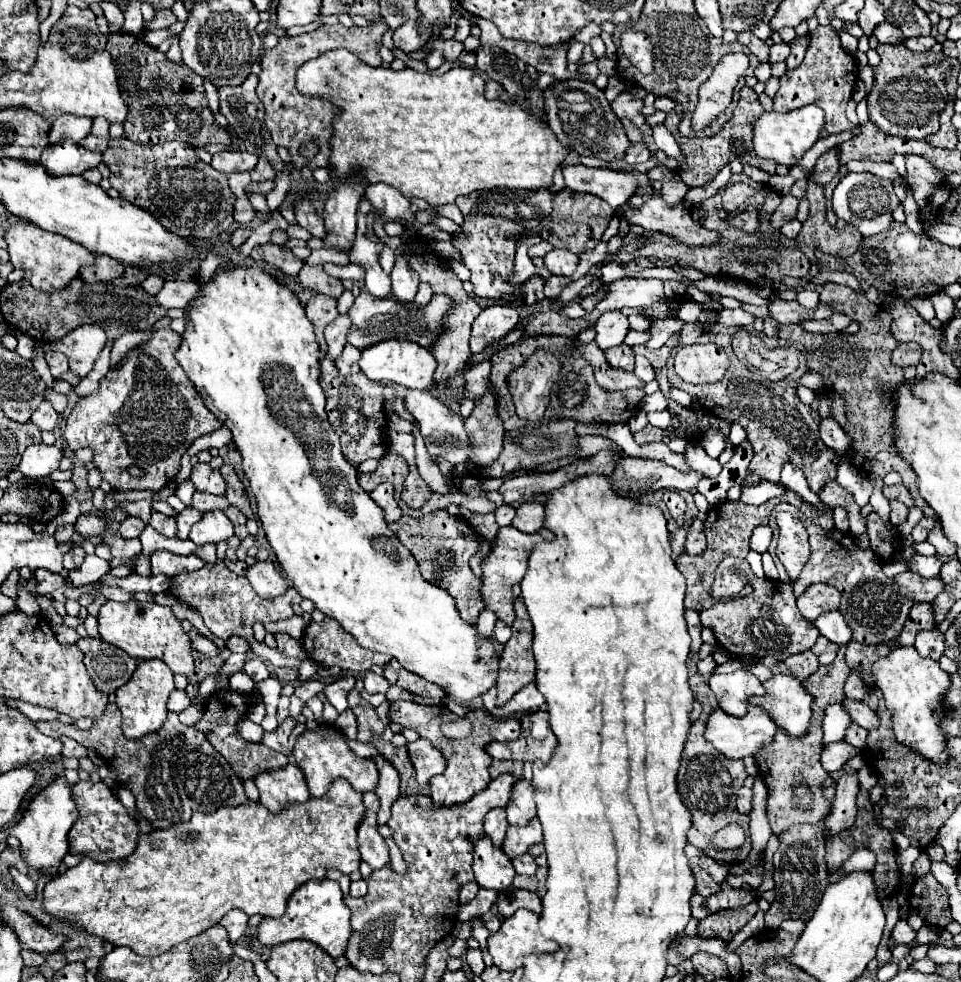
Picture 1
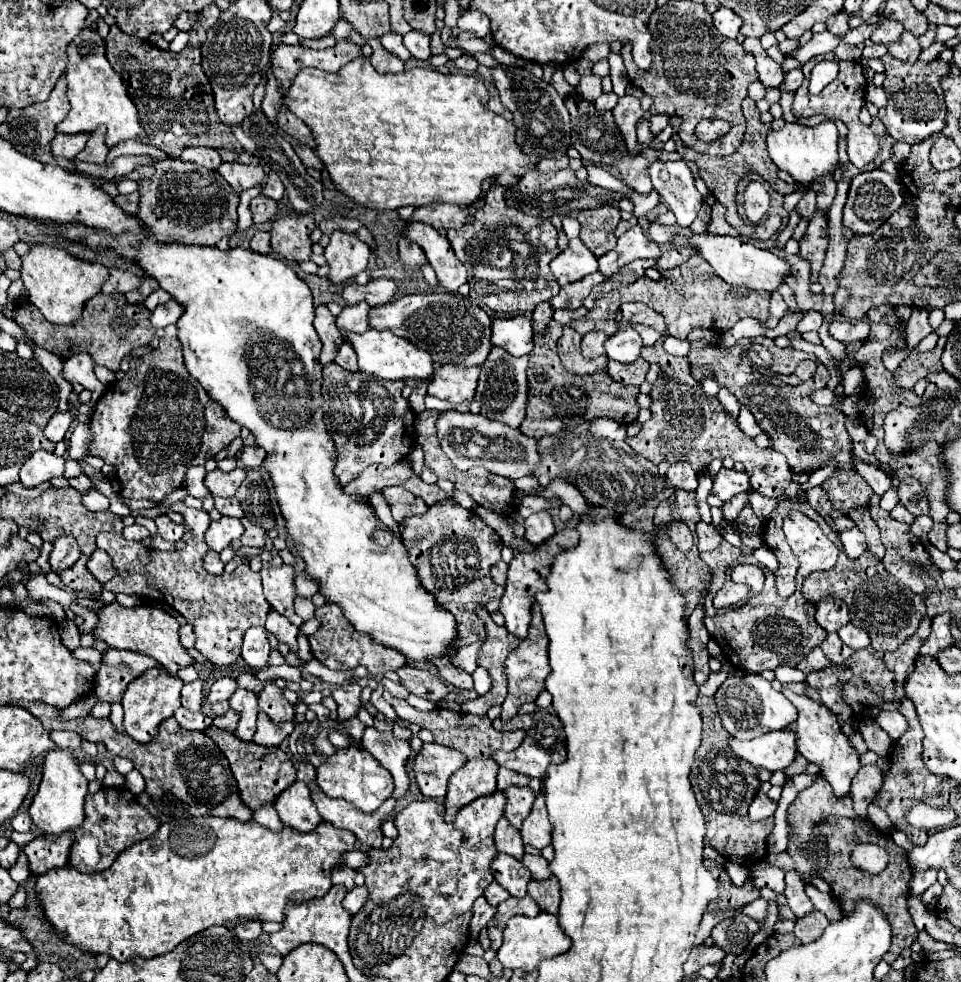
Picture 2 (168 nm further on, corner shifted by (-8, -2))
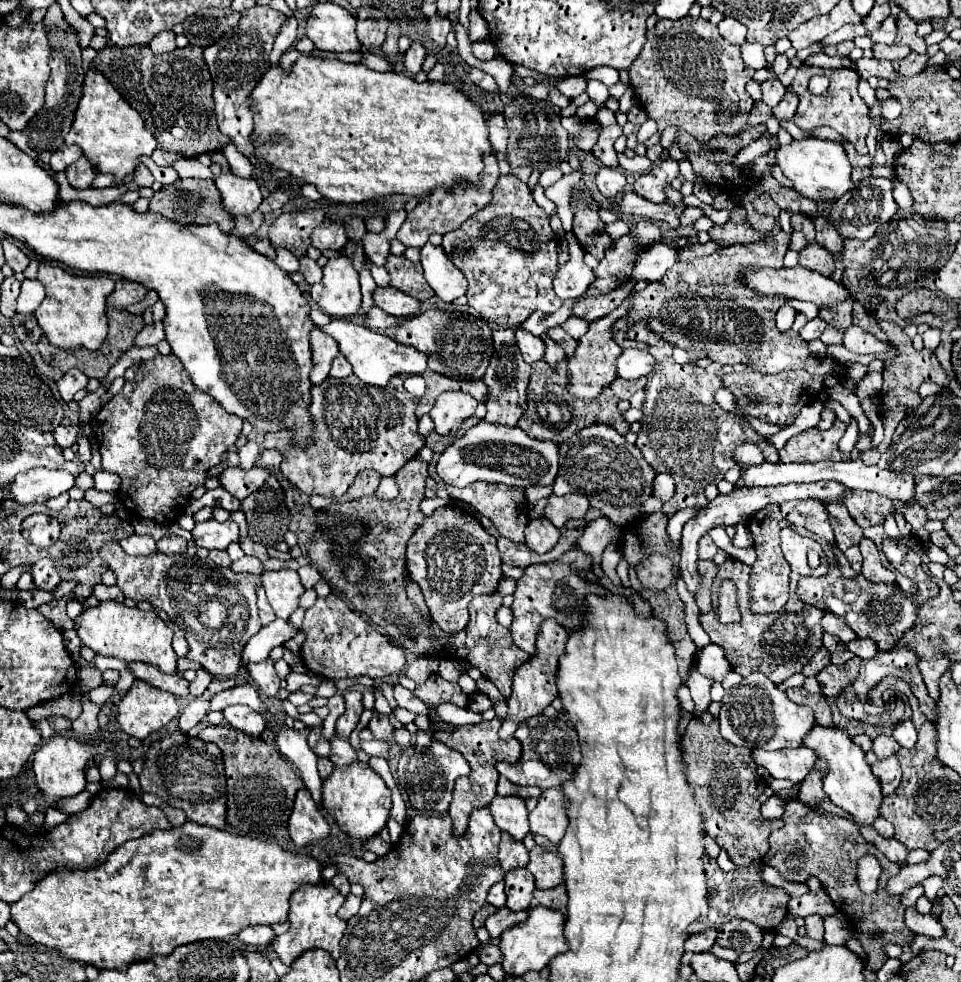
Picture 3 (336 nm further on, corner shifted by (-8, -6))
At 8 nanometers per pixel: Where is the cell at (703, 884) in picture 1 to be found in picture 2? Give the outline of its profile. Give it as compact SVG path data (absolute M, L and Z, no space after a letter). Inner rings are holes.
M703 858L703 866L705 866L705 870L707 870L711 876L715 876L717 882L719 882L719 898L715 898L715 900L709 904L711 910L741 908L741 906L749 904L751 900L759 898L759 890L757 890L751 882L745 882L743 888L735 888L722 865L715 861L706 863Z

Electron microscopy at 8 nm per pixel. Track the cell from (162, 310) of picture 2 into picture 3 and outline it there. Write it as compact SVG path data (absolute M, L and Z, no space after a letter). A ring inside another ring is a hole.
M155 322L155 324L145 326L145 328L137 334L135 346L139 346L139 348L143 348L143 346L157 346L163 338L165 338L163 322Z

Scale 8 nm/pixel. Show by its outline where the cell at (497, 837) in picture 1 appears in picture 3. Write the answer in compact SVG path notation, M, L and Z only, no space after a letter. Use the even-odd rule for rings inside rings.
M503 834L501 844L499 844L499 862L505 872L527 866L529 850L523 846L523 842L513 840L509 834Z

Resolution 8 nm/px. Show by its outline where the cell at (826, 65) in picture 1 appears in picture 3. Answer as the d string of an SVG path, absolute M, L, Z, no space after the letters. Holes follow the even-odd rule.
M801 66L797 68L797 74L795 74L795 80L793 84L789 86L789 90L799 98L799 108L797 108L797 114L793 118L793 122L805 130L805 132L811 132L813 128L819 128L819 126L831 126L835 128L839 134L843 134L843 138L847 142L851 142L857 150L857 154L865 156L869 154L869 148L865 144L867 136L869 136L869 130L871 130L871 120L869 120L869 108L867 104L861 100L861 96L857 94L857 84L859 84L859 74L853 72L853 70L827 70L827 68L819 68L819 66ZM817 74L825 74L829 78L829 88L815 96L809 92L809 80Z

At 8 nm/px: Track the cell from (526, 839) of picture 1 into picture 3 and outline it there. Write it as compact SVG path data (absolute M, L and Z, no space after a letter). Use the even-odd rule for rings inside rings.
M559 788L543 790L537 808L529 814L529 820L531 820L531 834L543 834L557 846L569 826L567 800L563 792Z

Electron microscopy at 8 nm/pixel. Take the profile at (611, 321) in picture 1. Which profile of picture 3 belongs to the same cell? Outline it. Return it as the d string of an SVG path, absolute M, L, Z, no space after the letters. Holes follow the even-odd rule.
M629 348L617 358L617 374L623 380L637 380L647 376L655 366L655 358L647 350Z

